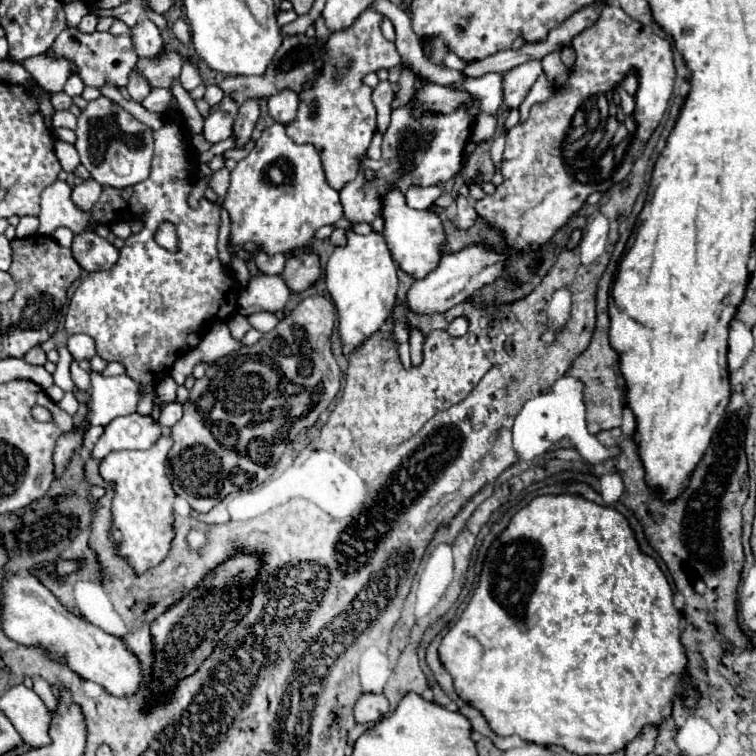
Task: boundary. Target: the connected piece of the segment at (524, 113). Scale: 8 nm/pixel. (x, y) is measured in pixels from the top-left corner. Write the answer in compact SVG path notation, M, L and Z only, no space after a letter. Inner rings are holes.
M542 72L519 107L519 123L523 123L528 119L530 107L532 107L533 104L549 99L553 95L553 93L554 88L552 84L548 81L545 73Z

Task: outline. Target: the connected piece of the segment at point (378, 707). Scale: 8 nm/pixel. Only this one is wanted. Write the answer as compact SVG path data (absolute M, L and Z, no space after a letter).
M362 694L354 706L356 722L378 722L388 712L384 694Z

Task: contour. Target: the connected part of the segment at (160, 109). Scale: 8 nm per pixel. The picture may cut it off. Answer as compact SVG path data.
M154 88L154 90L151 90L150 94L148 94L148 98L142 102L142 106L144 106L146 110L158 112L158 114L170 112L172 104L174 104L173 94L170 90L164 88Z

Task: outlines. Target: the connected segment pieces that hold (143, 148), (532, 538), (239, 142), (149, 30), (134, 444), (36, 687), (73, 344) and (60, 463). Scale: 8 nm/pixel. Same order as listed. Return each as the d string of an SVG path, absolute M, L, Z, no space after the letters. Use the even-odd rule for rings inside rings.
M100 96L88 102L88 106L78 116L78 140L74 146L80 154L80 162L98 184L104 188L126 188L144 182L150 176L150 160L154 150L152 134L152 128L136 120L120 104Z
M544 494L530 500L528 506L518 510L508 526L496 536L490 546L478 586L464 614L442 638L438 656L446 672L452 674L454 690L464 702L470 702L488 722L490 730L498 736L520 736L526 742L540 746L556 744L574 754L612 754L624 748L638 736L642 726L660 724L680 692L682 674L686 668L686 654L680 644L680 614L672 602L672 588L656 560L644 554L638 546L636 534L628 520L610 506L600 506L578 494Z
M246 100L238 114L236 114L236 122L234 122L234 142L236 148L244 148L250 142L250 134L254 130L254 124L258 120L260 108L258 108L258 100Z
M144 20L132 28L134 50L140 58L160 58L164 54L164 38L154 22Z
M128 414L114 418L92 450L94 458L106 458L114 450L148 450L164 434L164 426L150 414Z
M39 676L33 677L32 689L43 700L49 710L56 709L56 698L44 679Z
M74 334L68 338L68 350L74 360L92 360L96 356L96 342L88 334Z
M70 432L66 436L60 436L56 450L54 450L54 466L56 466L56 476L60 476L64 472L64 468L70 462L70 456L74 452L74 448L82 442L82 436L76 432Z

